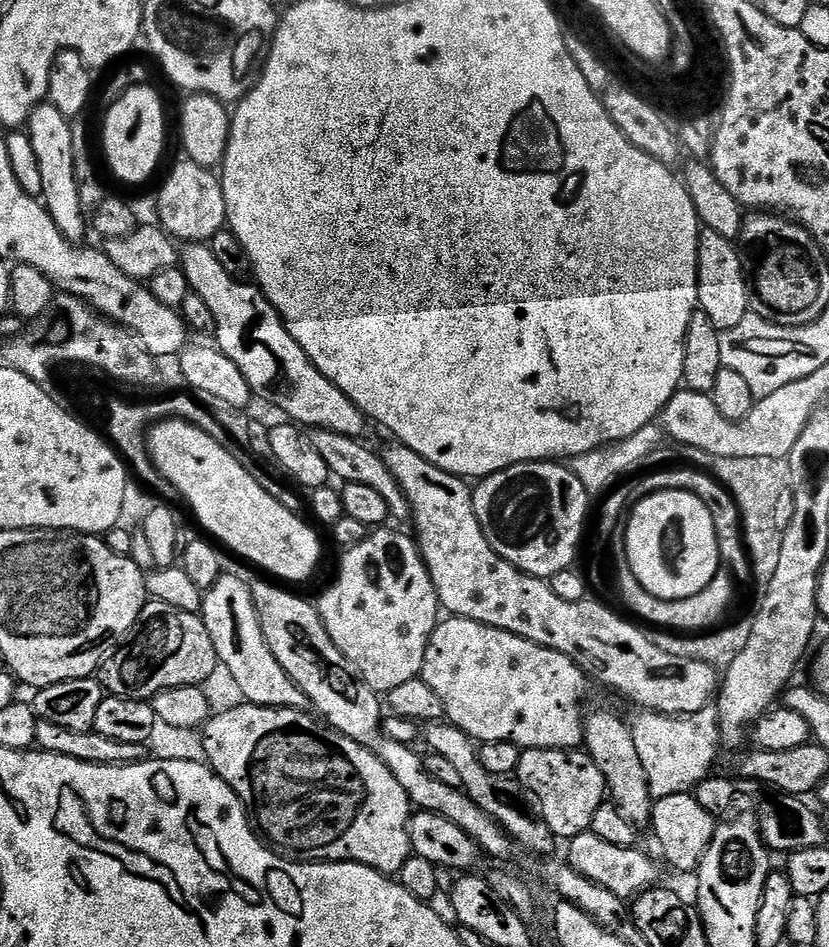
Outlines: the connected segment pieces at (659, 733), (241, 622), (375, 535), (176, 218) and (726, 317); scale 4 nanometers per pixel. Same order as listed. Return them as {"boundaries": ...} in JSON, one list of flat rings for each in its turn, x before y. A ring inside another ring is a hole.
{"boundaries":[[[715,703,684,717,662,716,647,710,638,715,631,730,653,799,689,793,711,775,718,752,722,749,720,719]],[[225,574,215,586,202,596,202,615,206,630,210,630,210,642,214,642,216,659,228,671,230,679,236,683,243,699,250,704,263,708,299,708,309,707,306,694,302,694,293,680,282,670,278,658,270,650,262,634,260,619,254,606,249,581,240,576]],[[384,526,379,530,369,531,364,541,358,542,353,548,347,549,343,553,345,556,340,560,340,569,336,572,336,581,321,594,320,600,318,599,320,617,334,642,334,646,338,646,338,650,342,650,344,657,352,663,356,675,361,676,378,694,387,694,390,690,394,690,394,686,402,686,402,682,410,682,420,676,426,658,426,646,430,642,432,631,436,629,436,625,442,616,436,587,430,578,428,568,424,565,424,557,420,555,420,549,415,539,411,535,403,536,400,532,391,532,390,529,391,527]],[[187,158,181,159,181,164,172,168,172,173,164,180,160,188,160,197,156,200,156,216,159,227,163,228,173,240,190,244,203,244,210,242,214,234,221,232,228,223,226,214,226,198,220,185,220,177,213,169,198,166]],[[704,228,698,242,698,308,714,322,719,332,729,332,750,314,748,277,745,276,741,249,714,230]]]}

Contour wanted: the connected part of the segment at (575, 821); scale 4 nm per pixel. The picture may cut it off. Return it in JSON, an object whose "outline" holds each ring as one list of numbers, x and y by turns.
{"outline":[[526,748,514,773,515,779,538,805,546,826,561,841,569,842,591,829,594,814,606,803,607,783,587,751,570,748]]}

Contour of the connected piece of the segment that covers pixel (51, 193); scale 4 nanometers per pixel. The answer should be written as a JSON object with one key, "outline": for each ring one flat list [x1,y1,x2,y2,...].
{"outline":[[45,102,37,106,30,114,26,131,30,138,30,146,34,146,34,155,38,158,38,166,42,177,42,203,45,210,54,218,54,224,66,239,73,242,83,241,83,236,90,232,90,220,84,217,84,207,86,201,82,195,81,177,76,170,76,159,74,158,74,138,72,137,72,120,62,114,50,102]]}

